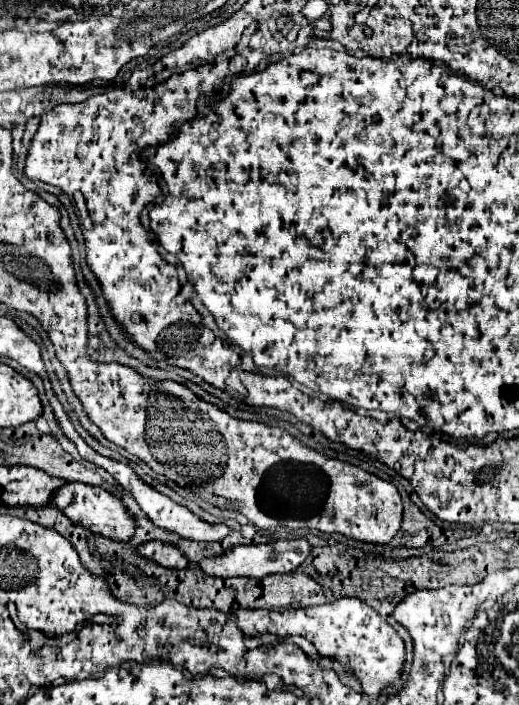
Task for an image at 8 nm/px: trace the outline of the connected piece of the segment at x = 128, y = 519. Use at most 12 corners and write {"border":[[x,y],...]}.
{"border":[[64,484],[52,498],[72,522],[128,542],[136,518],[102,488]]}

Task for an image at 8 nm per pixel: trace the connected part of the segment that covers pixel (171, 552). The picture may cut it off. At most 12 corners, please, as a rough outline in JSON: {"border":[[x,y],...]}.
{"border":[[142,544],[138,552],[166,568],[186,568],[188,558],[174,544]]}

